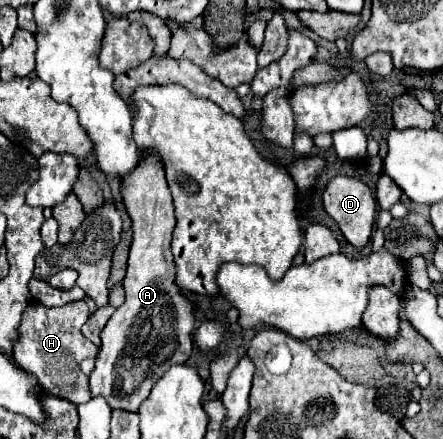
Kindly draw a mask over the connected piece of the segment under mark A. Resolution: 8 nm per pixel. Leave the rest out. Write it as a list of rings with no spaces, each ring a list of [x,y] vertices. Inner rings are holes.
[[[147,156],[147,160],[139,162],[139,168],[123,182],[121,194],[133,222],[133,242],[123,280],[125,304],[115,310],[101,332],[101,348],[89,386],[91,396],[103,396],[111,408],[137,412],[143,400],[147,400],[155,380],[159,380],[171,364],[189,360],[193,352],[191,332],[195,328],[195,312],[193,302],[183,296],[175,284],[175,264],[169,250],[175,228],[173,200],[163,176],[163,166],[155,156]],[[163,326],[169,328],[165,334],[161,332]]]

